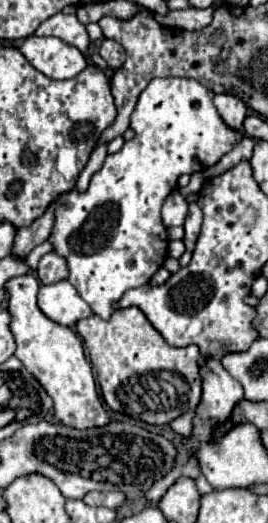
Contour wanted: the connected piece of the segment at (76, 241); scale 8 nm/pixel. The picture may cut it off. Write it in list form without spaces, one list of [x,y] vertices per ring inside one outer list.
[[[158,77],[158,79],[152,79],[152,81],[148,83],[148,87],[140,93],[138,105],[136,105],[136,109],[134,109],[134,113],[132,113],[132,119],[130,119],[130,127],[136,131],[136,137],[134,137],[132,141],[126,141],[124,147],[122,147],[118,153],[112,153],[112,155],[106,157],[102,169],[92,175],[90,185],[88,185],[86,191],[80,193],[78,189],[72,189],[72,191],[68,191],[66,195],[62,195],[62,197],[58,199],[58,205],[56,205],[56,209],[54,209],[54,225],[52,225],[52,233],[50,233],[48,241],[52,243],[54,253],[58,253],[60,257],[66,259],[66,263],[68,263],[68,273],[70,273],[70,275],[68,275],[68,281],[76,287],[76,291],[78,291],[80,297],[92,307],[92,311],[94,311],[96,315],[100,315],[102,319],[108,319],[108,317],[110,317],[110,313],[112,313],[112,303],[118,301],[118,299],[124,295],[124,291],[134,289],[134,287],[140,287],[140,285],[146,285],[146,283],[150,281],[150,277],[164,265],[166,255],[168,255],[168,233],[166,233],[166,227],[164,227],[164,223],[162,223],[160,209],[162,209],[164,199],[176,189],[178,177],[180,177],[182,173],[204,171],[204,169],[216,165],[226,153],[230,153],[230,151],[242,141],[244,135],[242,135],[240,131],[236,131],[236,129],[230,129],[230,127],[222,121],[222,117],[220,117],[220,113],[216,111],[212,99],[214,99],[214,91],[210,91],[208,87],[204,87],[204,85],[202,85],[200,81],[196,81],[196,79],[186,79],[186,77],[164,77],[164,79]]]

